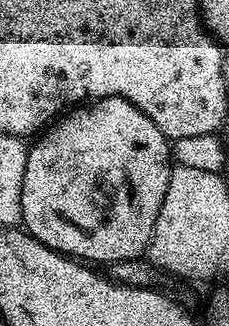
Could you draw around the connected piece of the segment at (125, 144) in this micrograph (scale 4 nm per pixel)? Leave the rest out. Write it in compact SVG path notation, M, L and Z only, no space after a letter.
M105 97L101 99L96 99L91 103L76 107L71 111L68 111L65 115L62 115L49 129L45 130L29 148L27 166L25 170L25 178L23 180L22 188L22 225L28 234L33 235L37 240L41 240L46 247L53 248L55 251L61 251L62 254L66 254L68 257L73 257L77 260L88 262L91 264L99 264L95 262L121 262L123 260L131 260L143 253L143 255L148 251L150 247L152 232L155 231L156 218L160 214L161 204L164 202L165 192L168 190L168 180L173 169L173 164L171 161L171 144L167 137L157 128L157 124L153 123L143 112L141 112L134 104L125 100L123 97Z

